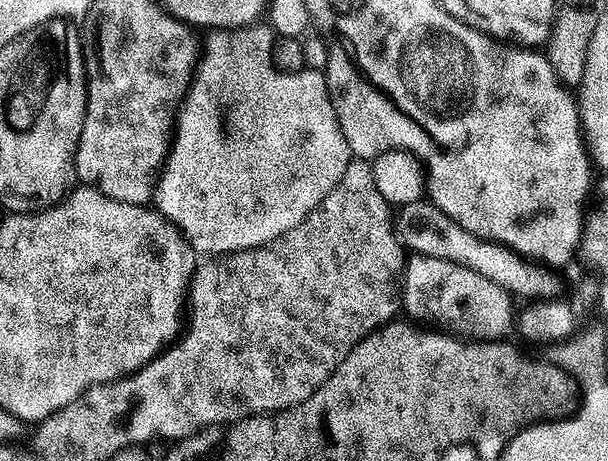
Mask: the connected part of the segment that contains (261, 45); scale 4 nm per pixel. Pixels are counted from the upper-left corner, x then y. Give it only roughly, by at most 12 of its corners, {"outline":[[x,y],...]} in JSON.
{"outline":[[272,27],[212,30],[155,209],[200,256],[302,224],[354,155]]}

